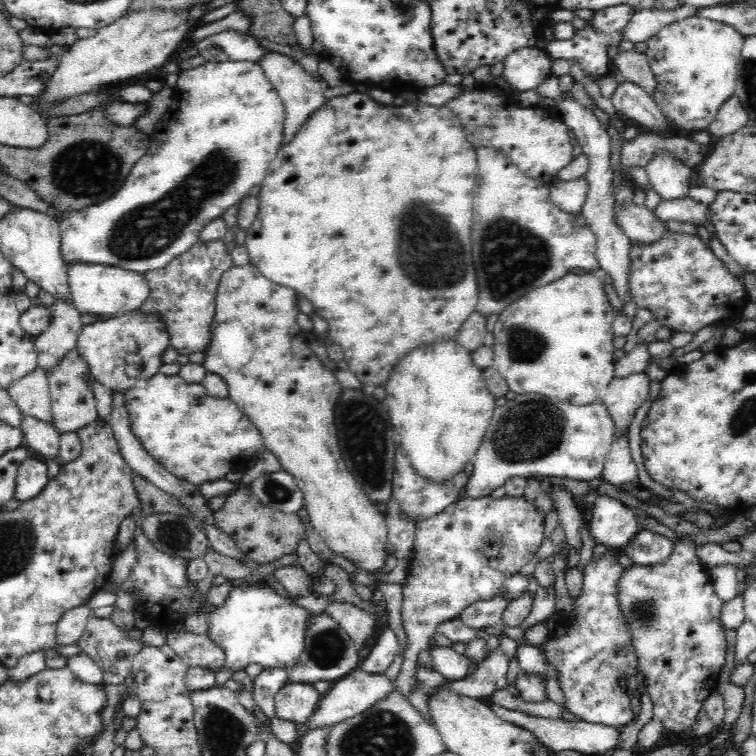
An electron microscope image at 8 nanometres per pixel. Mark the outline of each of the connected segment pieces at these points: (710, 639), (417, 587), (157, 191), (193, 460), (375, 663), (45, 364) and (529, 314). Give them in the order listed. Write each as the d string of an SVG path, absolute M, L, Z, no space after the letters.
M682 536L666 564L627 568L618 587L639 672L644 674L652 698L653 718L662 723L665 733L689 732L706 698L717 689L726 654L719 618L724 603L714 593L709 573L697 556L697 546Z
M491 494L480 498L466 498L448 504L442 512L415 524L415 541L411 551L404 602L401 608L402 623L406 631L406 649L403 651L401 669L398 672L398 690L408 700L420 683L416 677L416 660L422 650L433 645L434 634L439 632L440 624L457 618L462 610L482 600L494 600L500 593L504 582L520 572L533 561L538 548L544 540L544 520L542 510L522 496L504 495L494 498Z
M224 60L222 62L205 61L204 64L191 68L188 71L182 71L178 77L177 86L174 89L174 102L168 108L160 122L155 124L155 130L151 135L151 144L147 154L132 167L126 182L122 188L118 189L108 200L103 200L100 204L84 208L80 211L74 211L72 216L59 222L61 232L61 253L64 262L74 264L74 262L91 262L92 264L106 264L118 266L126 270L132 270L138 273L145 273L154 268L164 268L170 260L188 250L190 246L198 242L198 232L206 226L208 222L221 217L221 215L240 202L248 190L253 186L258 186L268 170L270 160L277 156L278 150L284 142L283 125L285 120L285 109L280 99L280 95L274 89L274 86L264 75L264 70L260 63L248 61Z
M158 372L146 379L137 377L136 384L125 390L125 405L131 431L146 452L168 472L196 486L215 478L224 479L228 471L241 472L249 466L254 455L265 449L260 431L235 402L229 398L210 396L202 383L188 384L179 374L166 375Z
M390 625L382 630L369 654L360 662L360 667L368 674L384 673L398 653L398 638Z
M57 300L50 309L51 323L34 338L34 344L39 367L51 375L53 368L75 349L83 324L80 321L81 313L72 303Z
M591 270L582 275L566 273L560 280L527 292L499 314L493 329L495 341L490 348L494 354L493 365L512 392L516 395L536 393L578 406L601 398L615 379L612 321L616 311L606 297L603 275L603 271Z

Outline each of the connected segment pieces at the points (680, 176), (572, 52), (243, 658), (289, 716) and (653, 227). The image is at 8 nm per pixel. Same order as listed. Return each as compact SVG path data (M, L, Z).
M658 154L645 166L652 190L660 201L671 201L689 196L692 170L682 161L668 154Z
M616 4L608 8L594 10L590 19L586 19L586 27L574 30L574 36L568 40L552 40L545 47L545 51L552 60L560 58L570 59L579 65L579 68L586 73L587 77L594 78L594 81L612 73L608 48L616 46L620 51L620 43L623 38L623 30L631 21L637 10L628 4Z
M244 586L244 588L232 588L224 605L212 610L208 616L210 626L208 635L216 644L219 644L226 653L225 666L236 672L241 668L246 668L248 664L256 662L263 668L292 668L302 650L304 650L304 634L306 631L306 622L309 612L301 606L296 606L292 600L282 598L271 588L253 588Z
M287 682L275 695L277 717L300 726L312 716L320 700L315 684Z
M615 206L616 223L630 239L632 245L649 245L660 240L669 229L665 223L658 219L646 207Z

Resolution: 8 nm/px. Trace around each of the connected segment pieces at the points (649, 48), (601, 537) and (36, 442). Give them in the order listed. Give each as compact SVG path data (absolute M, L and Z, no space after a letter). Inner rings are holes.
M692 15L661 28L656 36L652 36L641 46L657 83L651 96L670 125L692 132L708 130L720 108L734 95L737 62L744 39L738 29L728 24Z
M600 495L588 522L592 539L610 550L621 551L638 533L634 511L620 500Z
M30 416L22 419L20 429L30 448L41 454L45 460L54 460L54 464L61 470L66 462L59 459L61 434L56 429L48 423Z

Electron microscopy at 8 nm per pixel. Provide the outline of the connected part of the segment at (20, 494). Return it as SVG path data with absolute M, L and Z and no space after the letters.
M24 456L18 467L15 497L21 501L33 499L48 483L46 462Z

